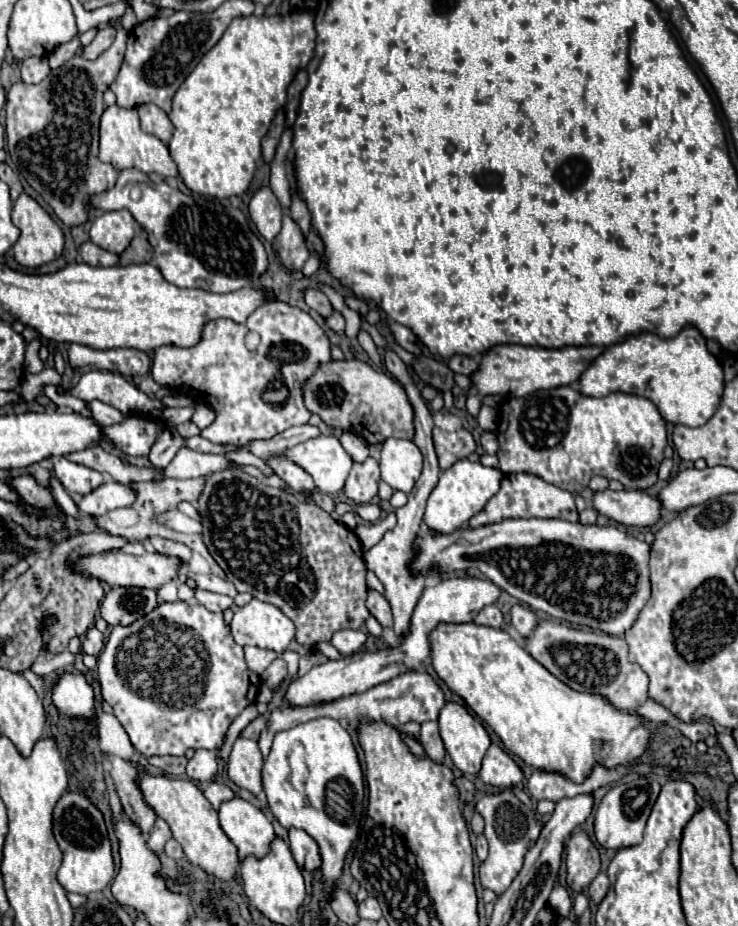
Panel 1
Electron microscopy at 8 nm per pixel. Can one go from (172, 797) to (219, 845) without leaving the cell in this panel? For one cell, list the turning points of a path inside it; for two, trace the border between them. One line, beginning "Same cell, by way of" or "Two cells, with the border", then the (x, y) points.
Same cell, by way of (172, 798), (191, 826)

